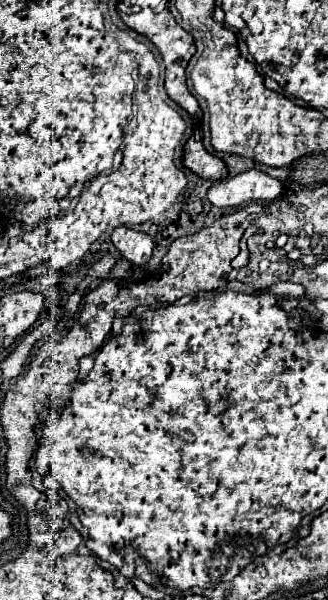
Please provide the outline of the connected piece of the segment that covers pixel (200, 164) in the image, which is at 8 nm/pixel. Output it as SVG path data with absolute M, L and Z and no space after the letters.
M190 138L184 147L184 167L208 181L222 181L228 177L226 163L220 157L210 155L202 141L194 138Z

